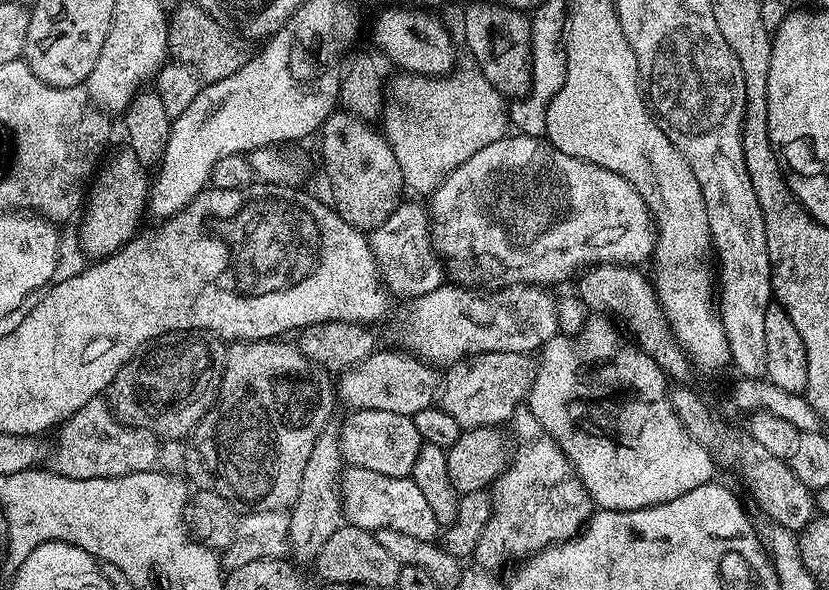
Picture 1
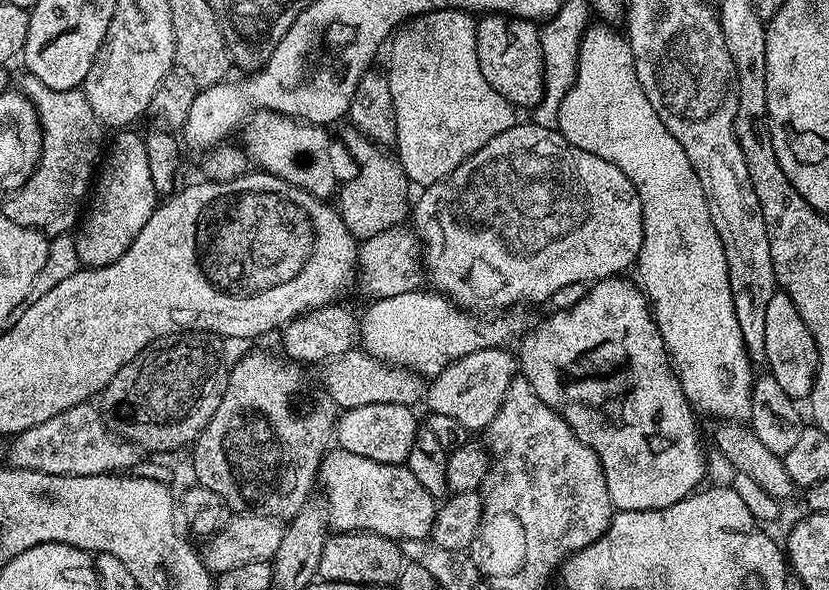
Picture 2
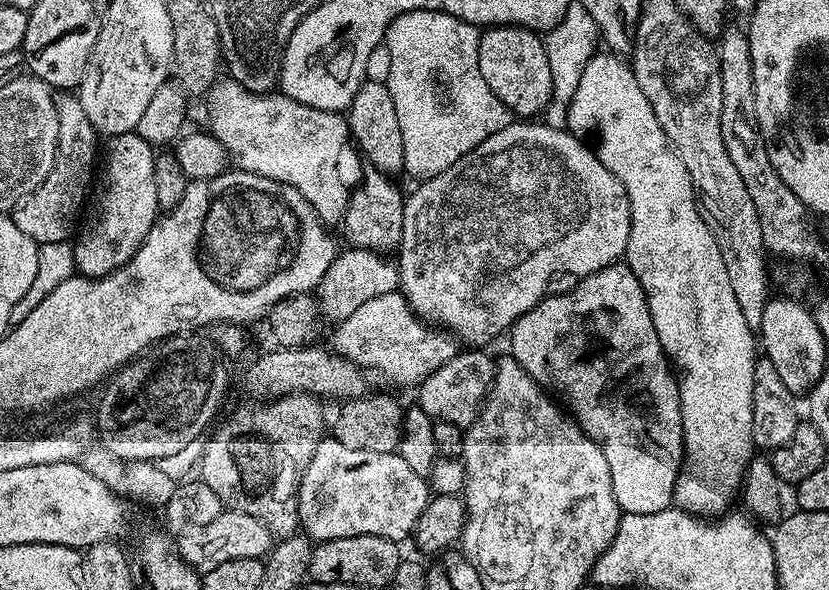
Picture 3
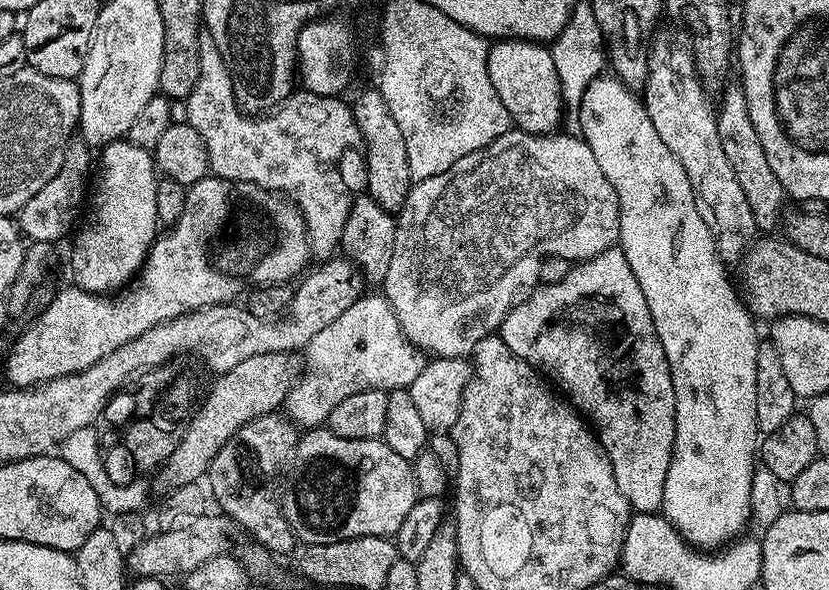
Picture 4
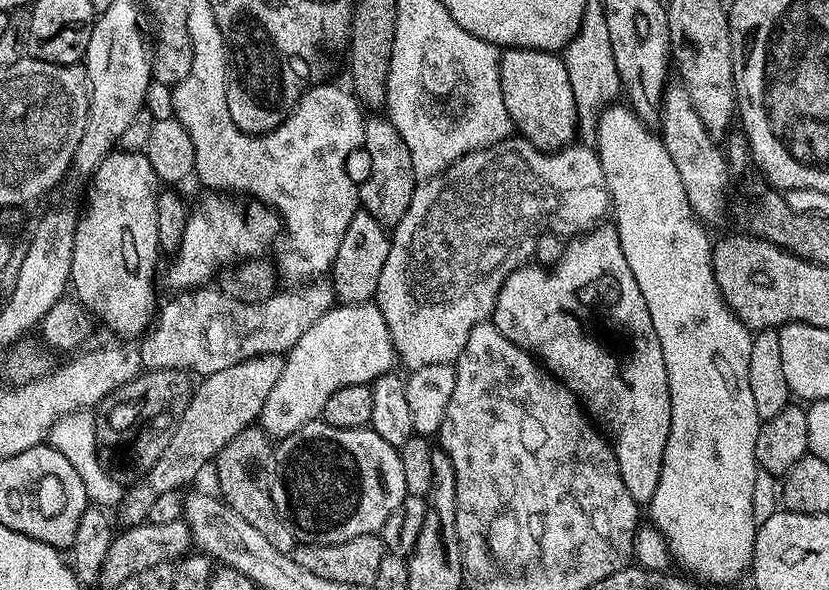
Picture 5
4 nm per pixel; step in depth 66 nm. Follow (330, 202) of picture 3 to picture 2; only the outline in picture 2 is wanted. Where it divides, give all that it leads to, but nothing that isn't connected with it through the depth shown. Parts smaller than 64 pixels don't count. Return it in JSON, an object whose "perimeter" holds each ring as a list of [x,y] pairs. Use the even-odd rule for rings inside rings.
{"perimeter":[[[261,110],[252,113],[243,125],[243,132],[242,147],[257,169],[298,186],[314,198],[328,198],[332,191],[332,195],[337,191],[338,180],[336,184],[336,172],[332,169],[332,140],[327,127]]]}

